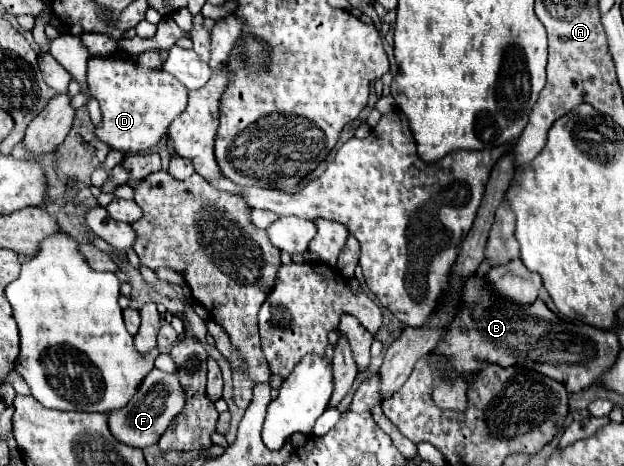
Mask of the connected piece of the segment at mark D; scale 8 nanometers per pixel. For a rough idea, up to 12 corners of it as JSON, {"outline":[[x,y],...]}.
{"outline":[[89,56],[95,134],[147,152],[187,106],[173,74]]}

